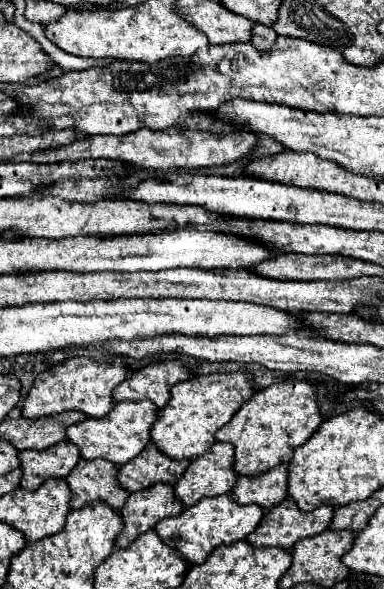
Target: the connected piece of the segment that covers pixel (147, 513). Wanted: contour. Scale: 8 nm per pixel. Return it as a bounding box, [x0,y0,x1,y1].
[115,484,185,548]

